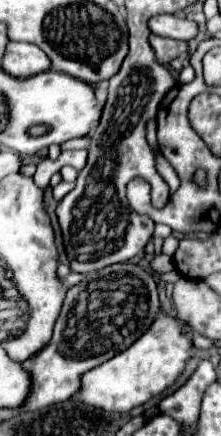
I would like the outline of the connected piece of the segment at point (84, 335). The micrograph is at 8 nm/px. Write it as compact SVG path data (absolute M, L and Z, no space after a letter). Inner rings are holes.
M114 264L100 274L86 276L78 286L72 286L56 320L50 344L24 362L24 368L32 374L32 394L22 410L44 408L72 398L82 386L82 374L134 344L154 322L158 312L160 302L154 276L138 264ZM102 308L106 316L98 316Z

